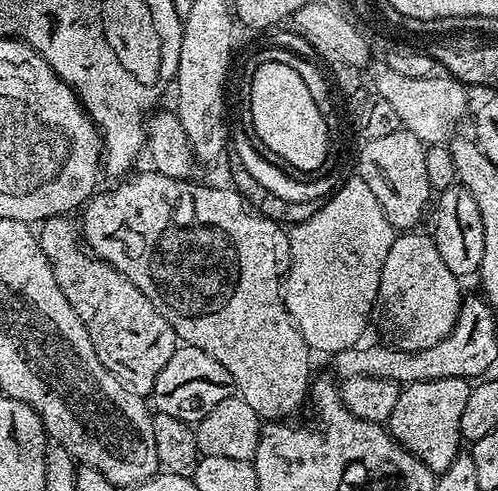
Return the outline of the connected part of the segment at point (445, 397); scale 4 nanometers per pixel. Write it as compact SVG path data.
M440 378L405 385L399 391L396 410L392 410L388 421L390 435L435 474L448 470L464 444L460 434L460 410L464 410L468 403L471 387L469 379L460 378Z

